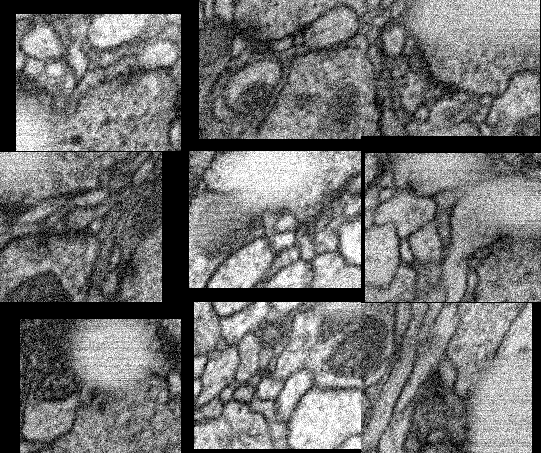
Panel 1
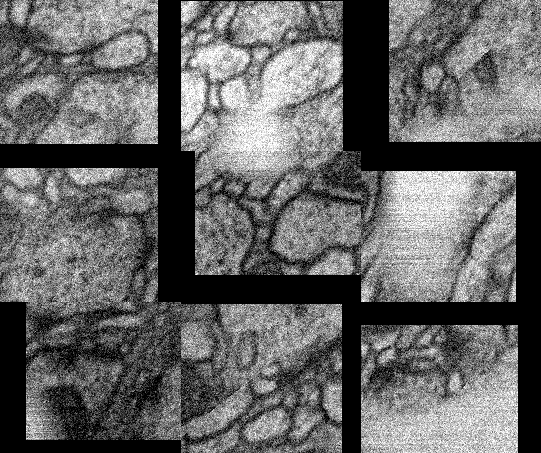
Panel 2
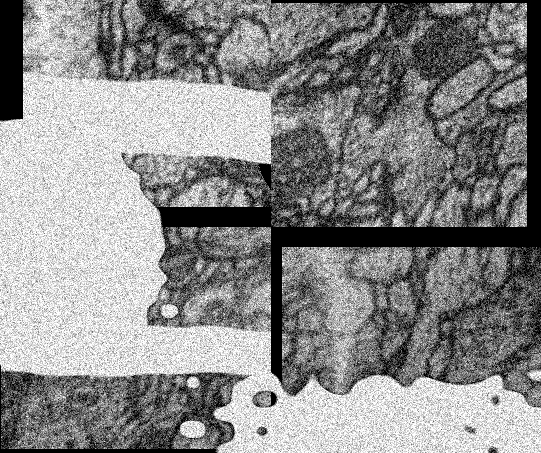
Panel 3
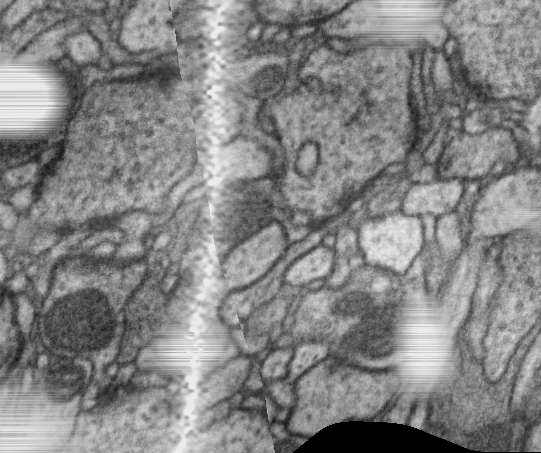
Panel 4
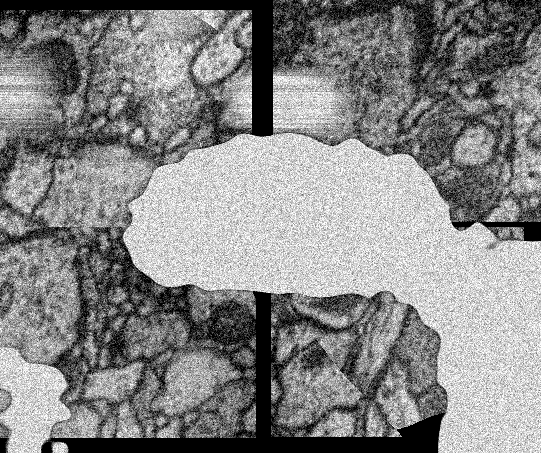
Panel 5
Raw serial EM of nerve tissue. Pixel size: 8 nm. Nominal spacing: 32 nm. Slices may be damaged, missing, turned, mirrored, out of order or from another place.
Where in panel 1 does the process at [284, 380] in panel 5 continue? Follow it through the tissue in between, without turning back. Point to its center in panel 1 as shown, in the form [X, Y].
[325, 420]

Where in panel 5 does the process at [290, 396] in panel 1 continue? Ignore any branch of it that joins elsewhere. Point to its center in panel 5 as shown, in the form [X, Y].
[292, 338]

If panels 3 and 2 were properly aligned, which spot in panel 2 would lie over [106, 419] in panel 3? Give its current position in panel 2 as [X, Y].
[91, 284]

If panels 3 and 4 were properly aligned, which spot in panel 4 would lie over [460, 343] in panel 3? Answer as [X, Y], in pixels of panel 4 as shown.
[505, 274]

